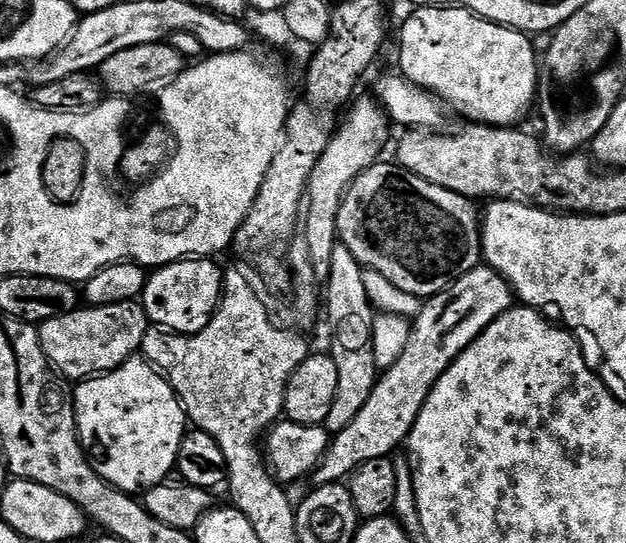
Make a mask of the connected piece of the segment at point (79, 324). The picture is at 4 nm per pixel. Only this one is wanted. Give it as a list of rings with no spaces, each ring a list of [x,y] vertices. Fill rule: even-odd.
[[[140,301],[106,305],[105,307],[81,306],[79,309],[50,317],[50,321],[39,324],[40,344],[46,353],[48,362],[56,368],[65,380],[83,381],[121,367],[125,361],[133,358],[143,348],[144,338],[150,324],[144,304]]]

